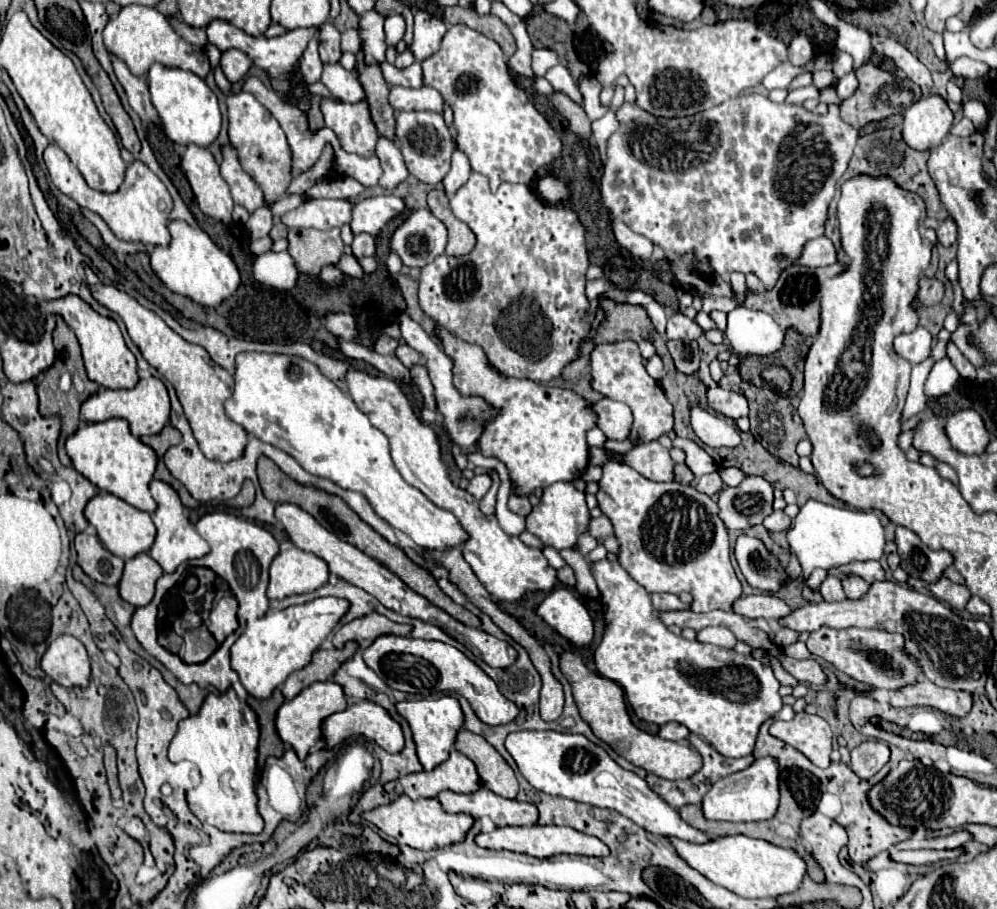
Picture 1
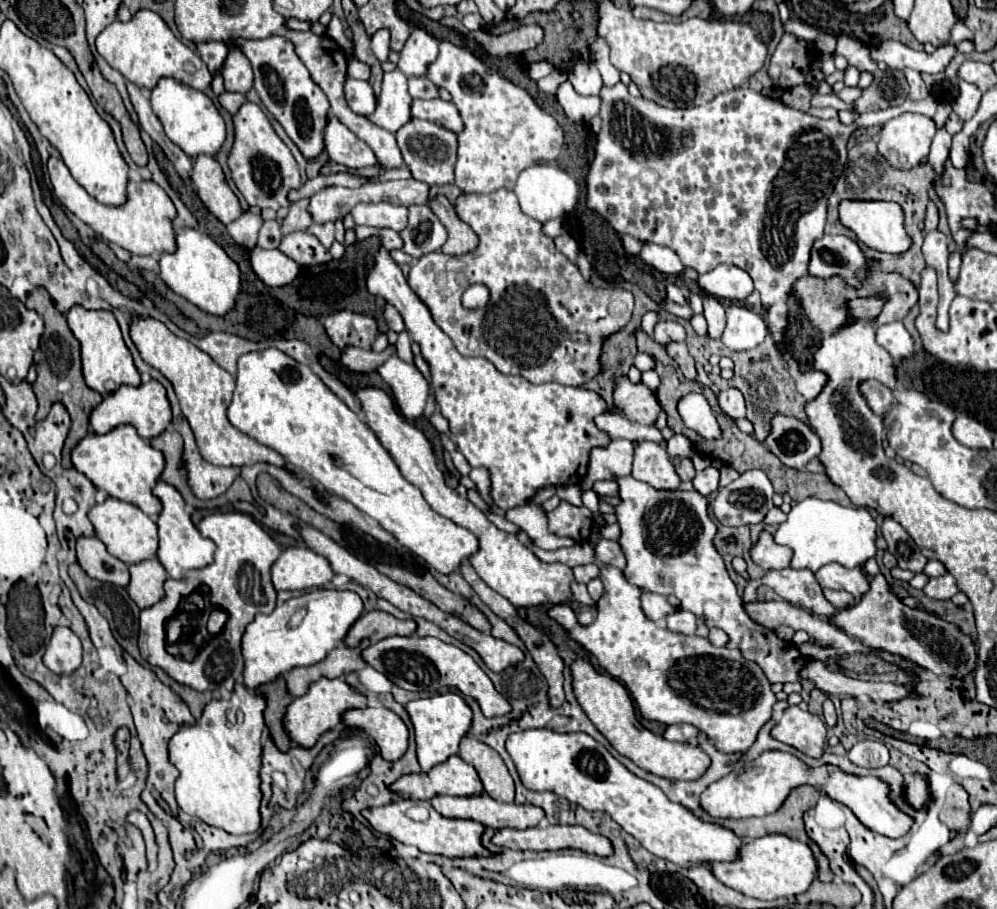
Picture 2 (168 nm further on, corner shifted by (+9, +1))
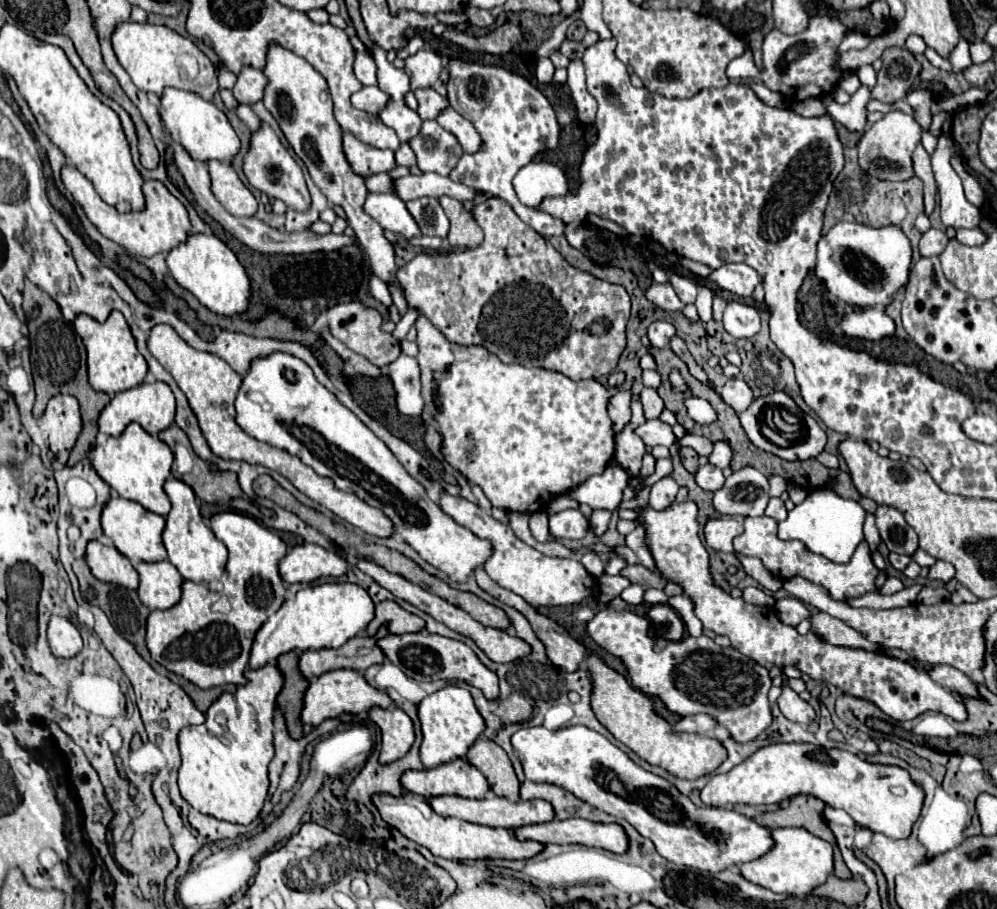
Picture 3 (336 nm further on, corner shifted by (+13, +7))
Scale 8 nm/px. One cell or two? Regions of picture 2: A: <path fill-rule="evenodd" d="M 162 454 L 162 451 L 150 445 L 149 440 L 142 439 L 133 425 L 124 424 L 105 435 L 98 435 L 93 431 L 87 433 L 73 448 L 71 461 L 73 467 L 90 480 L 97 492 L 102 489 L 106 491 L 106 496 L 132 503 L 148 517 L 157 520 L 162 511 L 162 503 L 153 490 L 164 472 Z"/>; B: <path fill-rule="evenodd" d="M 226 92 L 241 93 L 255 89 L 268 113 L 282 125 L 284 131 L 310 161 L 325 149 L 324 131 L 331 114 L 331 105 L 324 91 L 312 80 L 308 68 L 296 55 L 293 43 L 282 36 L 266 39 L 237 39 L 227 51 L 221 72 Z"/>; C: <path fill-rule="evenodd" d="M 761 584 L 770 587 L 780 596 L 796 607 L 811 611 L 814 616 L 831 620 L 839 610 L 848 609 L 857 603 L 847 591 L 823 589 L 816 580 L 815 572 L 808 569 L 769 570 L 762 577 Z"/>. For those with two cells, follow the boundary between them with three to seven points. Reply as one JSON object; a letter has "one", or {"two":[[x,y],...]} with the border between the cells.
{"A":"one","B":{"two":[[233,46],[237,47],[249,60],[253,74],[253,86]]},"C":{"two":[[823,589],[823,594],[839,609]]}}

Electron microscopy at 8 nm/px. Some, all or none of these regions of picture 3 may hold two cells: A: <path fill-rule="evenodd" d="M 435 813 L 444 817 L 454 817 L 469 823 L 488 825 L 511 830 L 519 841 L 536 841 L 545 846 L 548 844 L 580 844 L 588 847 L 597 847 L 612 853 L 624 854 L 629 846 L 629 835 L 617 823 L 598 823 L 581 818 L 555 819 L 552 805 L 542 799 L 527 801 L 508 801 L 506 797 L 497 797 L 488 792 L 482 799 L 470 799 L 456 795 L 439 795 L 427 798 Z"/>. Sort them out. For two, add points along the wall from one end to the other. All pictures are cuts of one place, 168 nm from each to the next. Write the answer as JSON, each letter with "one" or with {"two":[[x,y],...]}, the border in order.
{"A":{"two":[[554,818],[552,817],[543,822],[523,824],[511,830]]}}

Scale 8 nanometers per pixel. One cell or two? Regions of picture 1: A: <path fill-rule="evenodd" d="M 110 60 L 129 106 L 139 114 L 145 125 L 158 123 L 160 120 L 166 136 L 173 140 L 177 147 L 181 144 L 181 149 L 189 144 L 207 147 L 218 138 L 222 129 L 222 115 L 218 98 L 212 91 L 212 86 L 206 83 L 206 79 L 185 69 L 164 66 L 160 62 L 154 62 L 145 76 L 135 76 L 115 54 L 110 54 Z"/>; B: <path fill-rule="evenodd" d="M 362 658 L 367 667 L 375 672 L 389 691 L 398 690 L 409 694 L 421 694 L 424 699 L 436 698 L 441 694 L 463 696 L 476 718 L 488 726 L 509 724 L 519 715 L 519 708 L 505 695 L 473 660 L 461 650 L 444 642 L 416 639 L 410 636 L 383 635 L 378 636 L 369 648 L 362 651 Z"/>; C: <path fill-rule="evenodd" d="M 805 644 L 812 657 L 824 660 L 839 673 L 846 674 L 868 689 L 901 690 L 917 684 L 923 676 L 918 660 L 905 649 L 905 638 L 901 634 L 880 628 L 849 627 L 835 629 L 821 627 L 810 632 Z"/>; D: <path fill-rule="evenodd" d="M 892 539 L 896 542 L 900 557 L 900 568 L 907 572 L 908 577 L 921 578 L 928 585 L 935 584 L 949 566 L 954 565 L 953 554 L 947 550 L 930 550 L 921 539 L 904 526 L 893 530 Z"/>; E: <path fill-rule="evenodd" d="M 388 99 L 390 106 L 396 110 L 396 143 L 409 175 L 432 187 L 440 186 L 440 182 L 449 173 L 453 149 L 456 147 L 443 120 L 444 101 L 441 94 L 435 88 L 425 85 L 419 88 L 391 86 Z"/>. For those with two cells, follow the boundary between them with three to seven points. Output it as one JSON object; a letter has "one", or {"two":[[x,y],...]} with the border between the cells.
{"A":{"two":[[145,76],[150,102],[159,119]]},"B":"one","C":"one","D":"one","E":{"two":[[396,111],[400,109],[425,109],[441,114]]}}

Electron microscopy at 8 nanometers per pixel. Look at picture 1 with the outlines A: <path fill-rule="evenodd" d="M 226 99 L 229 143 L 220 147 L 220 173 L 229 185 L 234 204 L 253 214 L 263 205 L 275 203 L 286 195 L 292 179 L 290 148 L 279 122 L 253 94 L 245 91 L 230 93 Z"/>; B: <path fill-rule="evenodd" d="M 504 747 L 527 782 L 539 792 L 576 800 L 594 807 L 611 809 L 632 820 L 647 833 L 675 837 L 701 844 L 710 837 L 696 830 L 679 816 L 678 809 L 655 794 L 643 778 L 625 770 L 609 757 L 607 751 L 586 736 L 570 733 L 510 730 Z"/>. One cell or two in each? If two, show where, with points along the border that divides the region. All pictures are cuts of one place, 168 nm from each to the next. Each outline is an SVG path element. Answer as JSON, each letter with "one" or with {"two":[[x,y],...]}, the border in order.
{"A":{"two":[[229,142],[237,152],[237,159],[240,165],[256,181],[267,203]]},"B":"one"}

